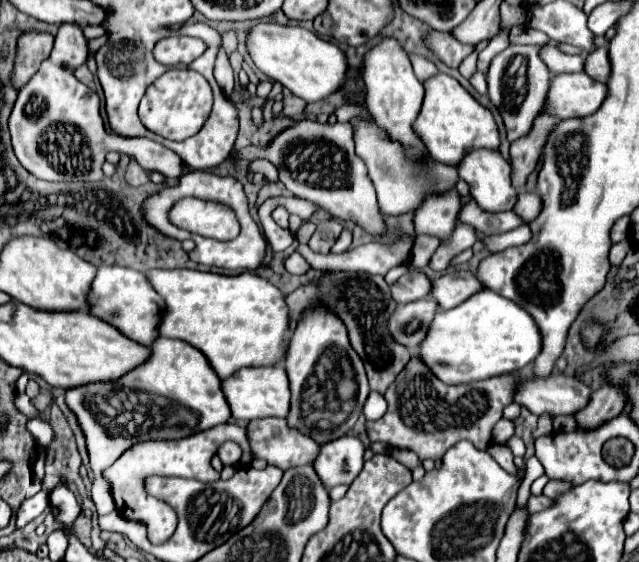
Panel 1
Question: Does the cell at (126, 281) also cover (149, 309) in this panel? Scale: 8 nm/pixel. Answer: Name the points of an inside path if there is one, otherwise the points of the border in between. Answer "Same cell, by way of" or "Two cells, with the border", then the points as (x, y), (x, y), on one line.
Same cell, by way of (136, 294)

